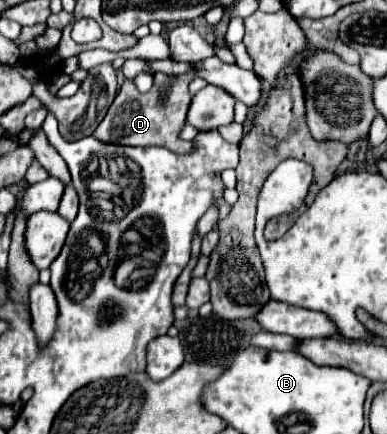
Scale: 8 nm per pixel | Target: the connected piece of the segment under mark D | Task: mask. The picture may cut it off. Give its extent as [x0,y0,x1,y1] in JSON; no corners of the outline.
[94,74,194,154]

